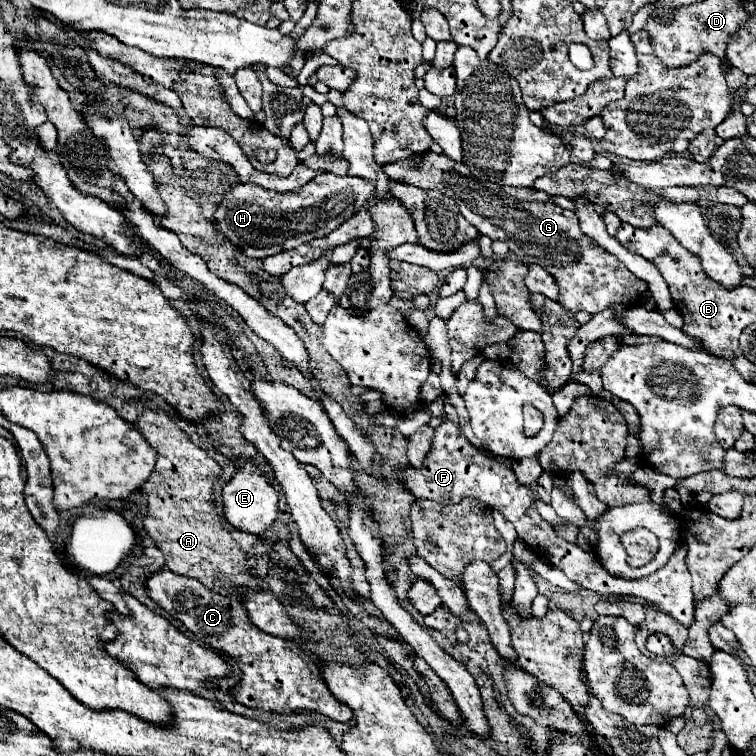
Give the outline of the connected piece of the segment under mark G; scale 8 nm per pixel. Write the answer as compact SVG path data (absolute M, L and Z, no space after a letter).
M414 154L382 166L382 172L390 180L440 190L442 194L450 196L458 204L466 220L480 230L480 234L506 242L510 246L510 252L514 252L520 260L546 268L560 284L558 302L574 314L580 310L596 314L602 312L608 304L620 302L638 306L648 292L644 280L636 278L616 256L608 254L580 230L578 216L572 210L564 210L550 202L516 200L506 194L500 184L472 176L466 164L456 164L444 154Z

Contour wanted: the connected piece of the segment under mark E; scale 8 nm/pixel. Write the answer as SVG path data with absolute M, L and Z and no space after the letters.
M246 460L242 468L236 472L236 476L224 486L224 498L222 498L224 516L234 528L240 528L252 534L264 534L280 514L278 500L280 500L280 494L268 482L268 476L260 472L254 460Z

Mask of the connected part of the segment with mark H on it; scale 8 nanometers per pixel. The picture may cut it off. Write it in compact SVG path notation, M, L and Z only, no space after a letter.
M332 172L320 174L314 180L310 180L306 186L292 192L272 192L266 188L258 188L254 184L238 184L220 202L214 220L218 228L224 232L224 236L232 240L236 246L240 246L246 252L246 256L268 258L272 254L292 250L300 244L310 244L316 238L328 236L332 230L336 230L340 224L352 218L354 212L358 212L364 206L364 200L368 200L370 194L372 194L372 184L364 184L364 180L356 180L356 176L336 176Z

